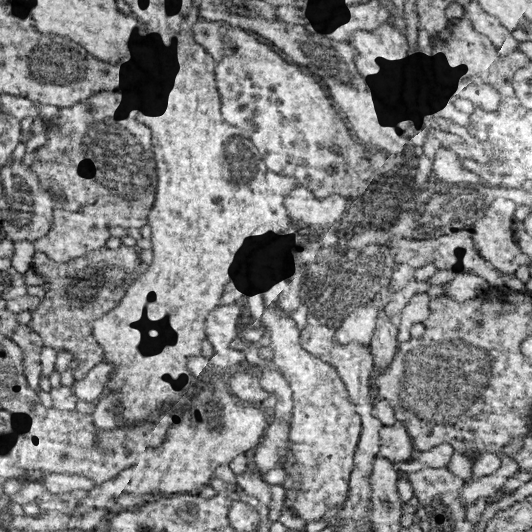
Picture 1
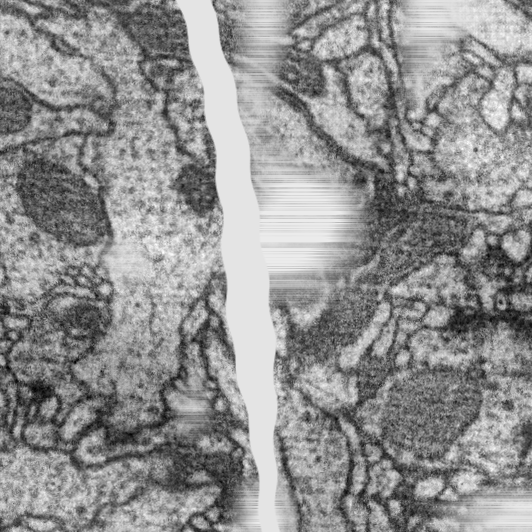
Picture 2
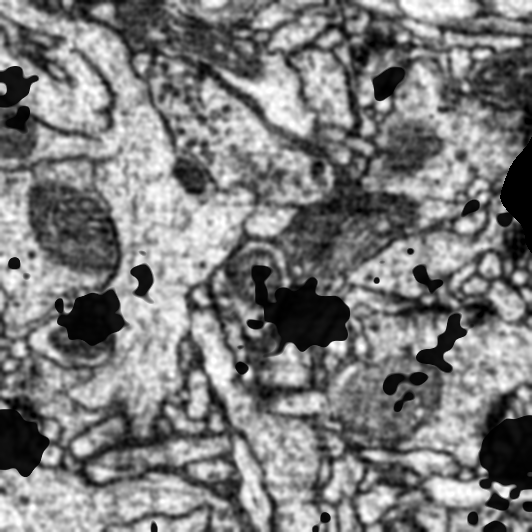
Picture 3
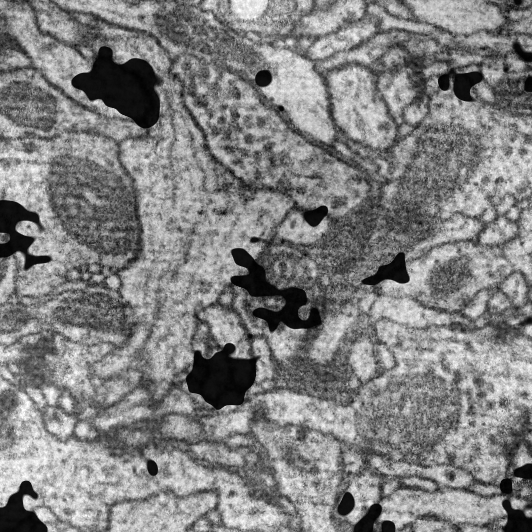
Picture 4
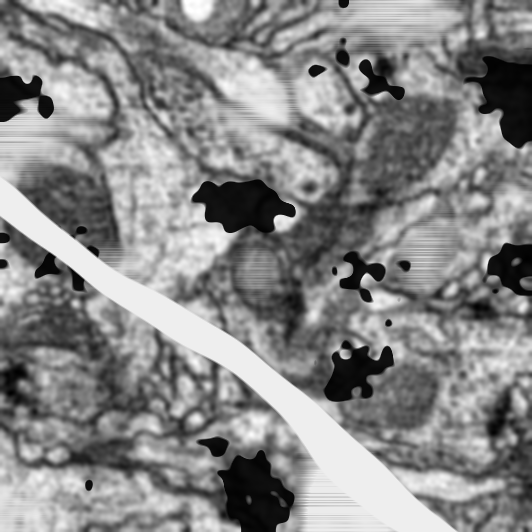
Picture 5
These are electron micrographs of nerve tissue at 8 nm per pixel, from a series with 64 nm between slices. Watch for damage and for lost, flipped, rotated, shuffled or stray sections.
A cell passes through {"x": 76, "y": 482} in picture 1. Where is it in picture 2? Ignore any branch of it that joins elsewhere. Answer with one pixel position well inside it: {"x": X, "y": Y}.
{"x": 39, "y": 525}

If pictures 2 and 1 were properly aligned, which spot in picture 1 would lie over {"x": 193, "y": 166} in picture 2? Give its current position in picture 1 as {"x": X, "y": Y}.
{"x": 240, "y": 135}

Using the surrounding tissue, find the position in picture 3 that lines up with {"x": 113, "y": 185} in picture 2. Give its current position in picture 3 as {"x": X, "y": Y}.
{"x": 121, "y": 204}

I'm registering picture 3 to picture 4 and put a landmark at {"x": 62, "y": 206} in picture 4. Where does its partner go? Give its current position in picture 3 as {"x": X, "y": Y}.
{"x": 42, "y": 233}

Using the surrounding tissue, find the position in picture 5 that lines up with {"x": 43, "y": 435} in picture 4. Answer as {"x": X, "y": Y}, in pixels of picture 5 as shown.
{"x": 16, "y": 462}

